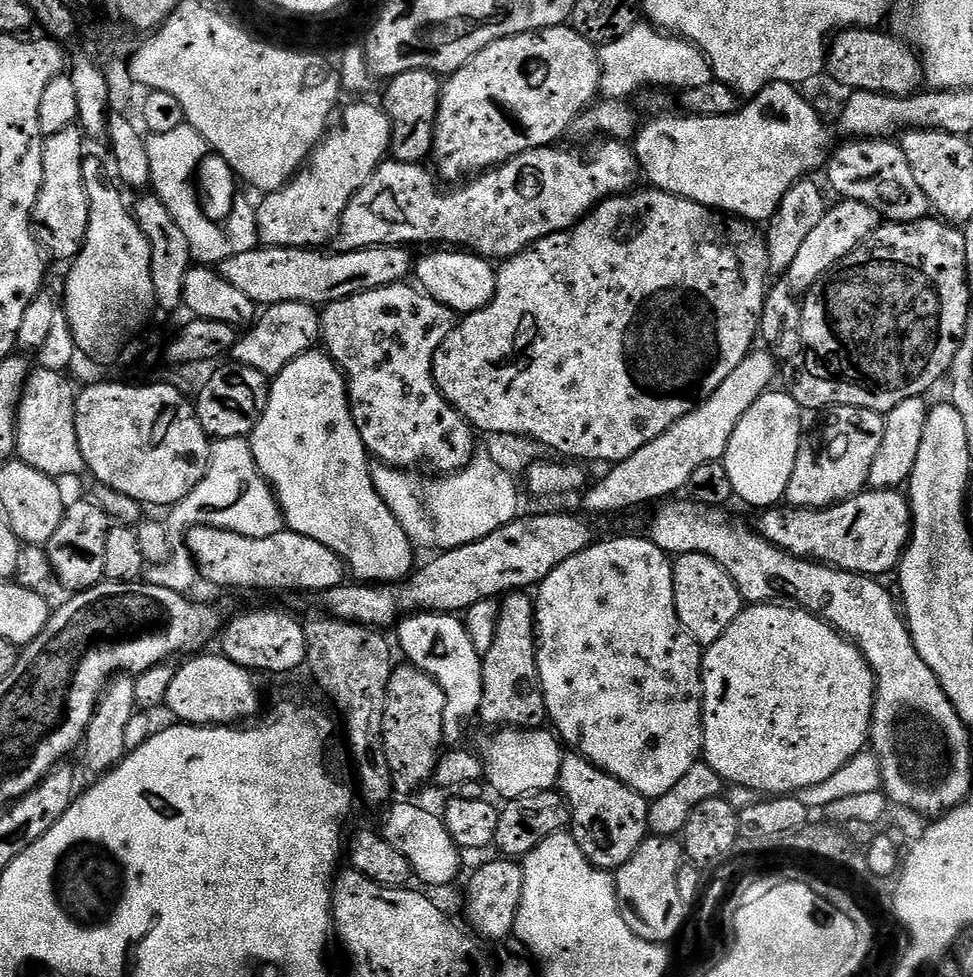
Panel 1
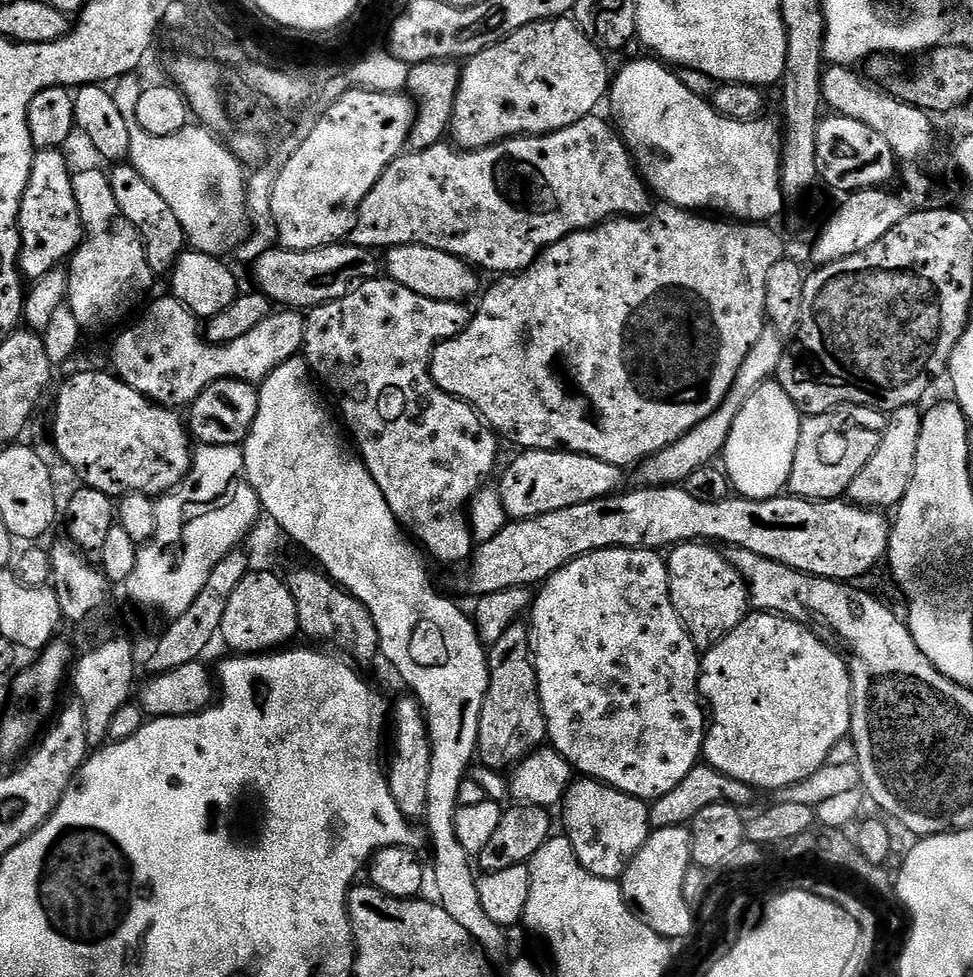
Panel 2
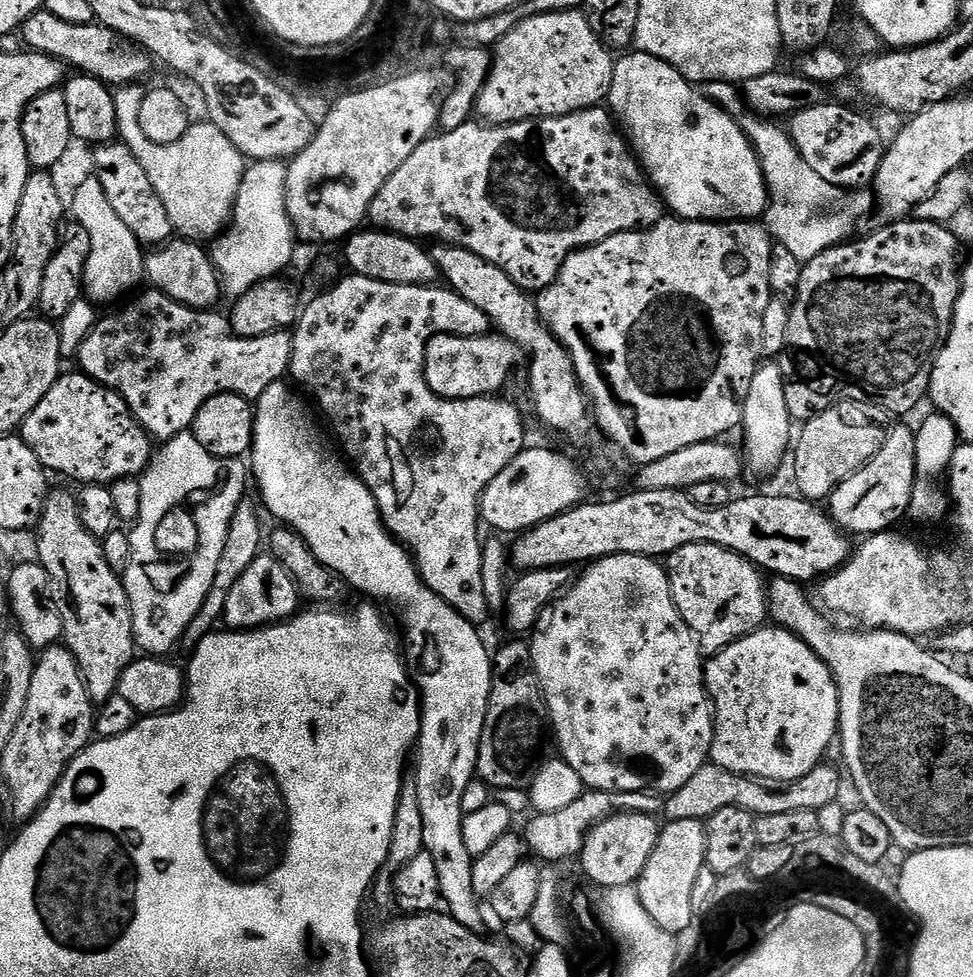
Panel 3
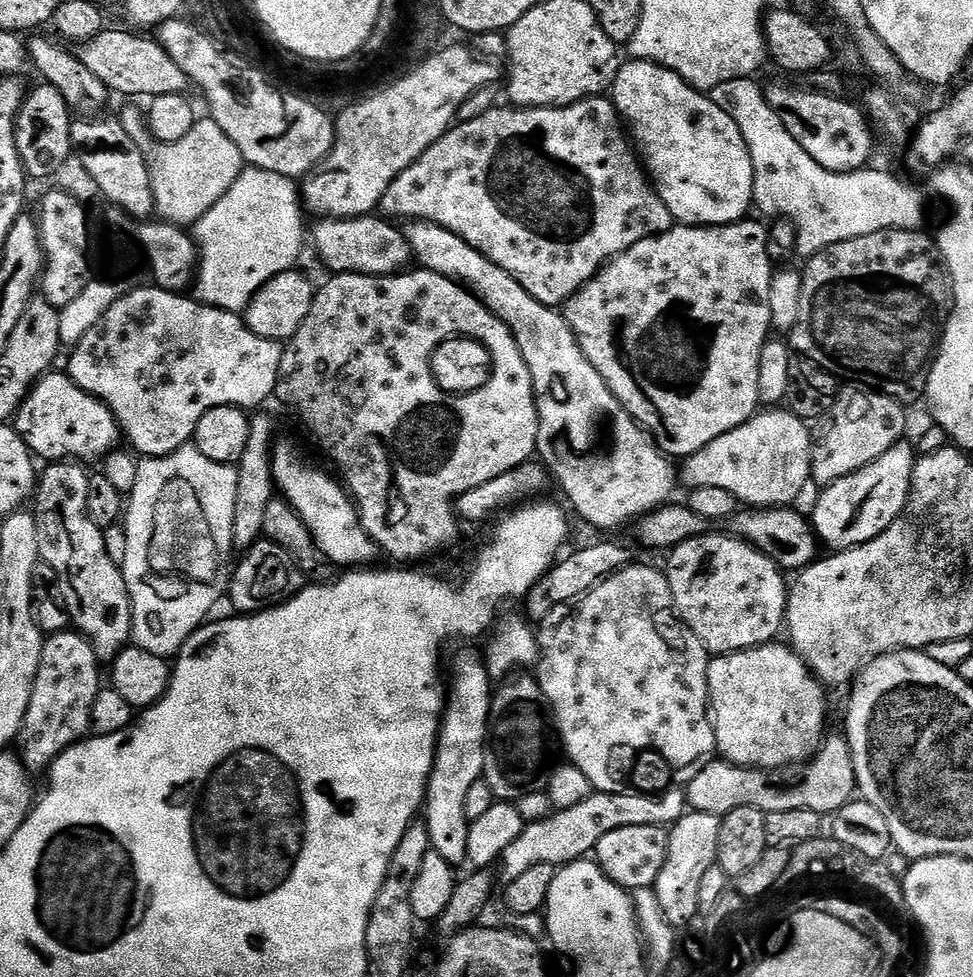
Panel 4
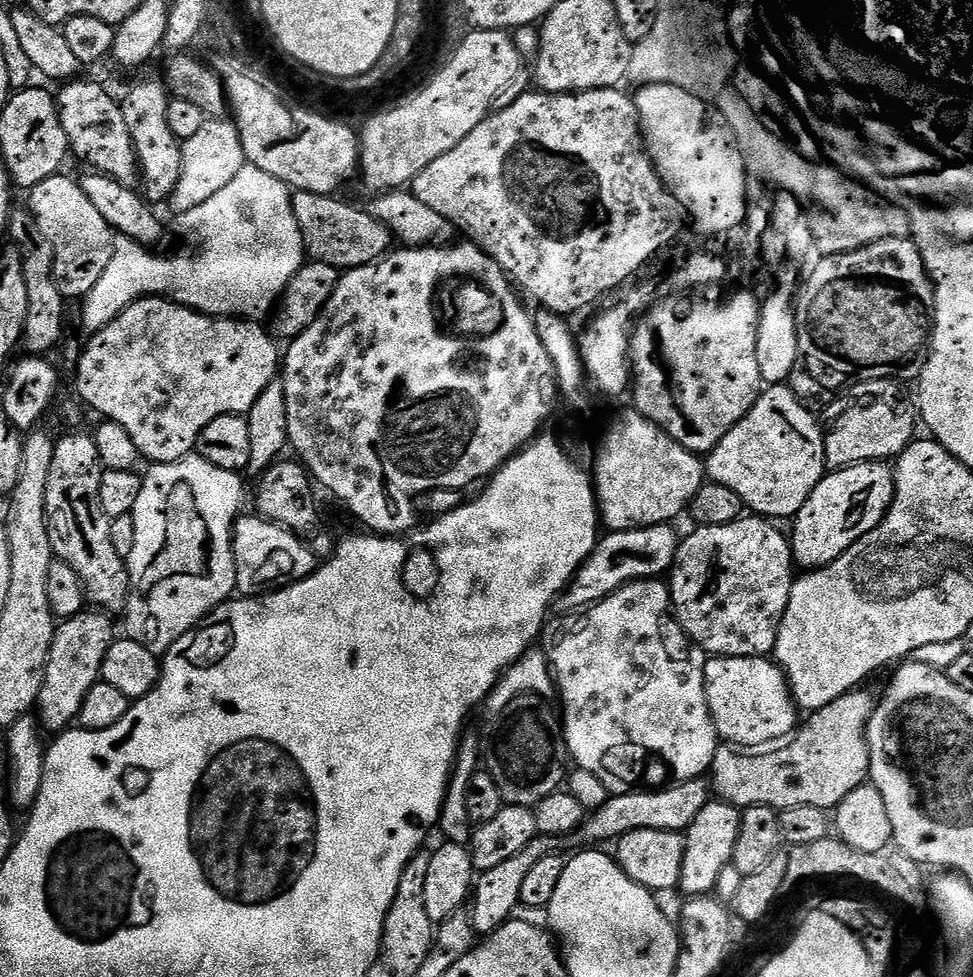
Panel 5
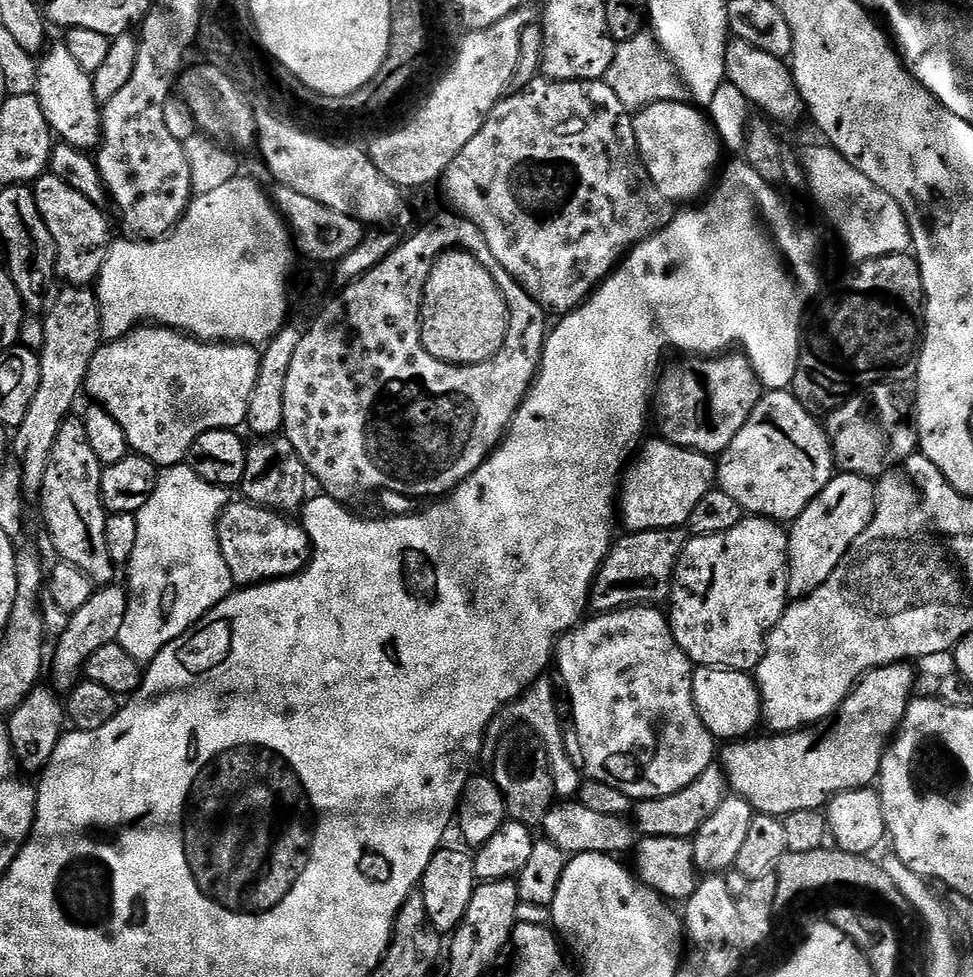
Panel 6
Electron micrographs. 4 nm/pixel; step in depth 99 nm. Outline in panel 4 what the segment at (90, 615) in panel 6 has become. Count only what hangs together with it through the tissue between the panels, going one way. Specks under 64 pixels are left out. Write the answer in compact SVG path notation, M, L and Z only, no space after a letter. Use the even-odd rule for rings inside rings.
M53 632L45 639L42 662L38 662L38 678L34 678L34 694L30 694L30 706L18 741L20 761L29 772L39 774L51 769L66 749L89 735L91 708L102 689L100 668L101 661L92 653L90 642L79 632Z

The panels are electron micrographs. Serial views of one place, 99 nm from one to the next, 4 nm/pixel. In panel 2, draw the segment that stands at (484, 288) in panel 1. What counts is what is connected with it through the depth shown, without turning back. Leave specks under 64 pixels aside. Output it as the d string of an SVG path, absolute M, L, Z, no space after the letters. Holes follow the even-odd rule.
M421 244L387 249L382 256L382 268L387 279L406 286L406 290L414 290L414 294L422 294L422 298L431 300L468 302L472 295L477 295L476 287L480 284L479 278L476 277L477 269L473 265L459 260L454 254L446 254L442 250L434 250Z

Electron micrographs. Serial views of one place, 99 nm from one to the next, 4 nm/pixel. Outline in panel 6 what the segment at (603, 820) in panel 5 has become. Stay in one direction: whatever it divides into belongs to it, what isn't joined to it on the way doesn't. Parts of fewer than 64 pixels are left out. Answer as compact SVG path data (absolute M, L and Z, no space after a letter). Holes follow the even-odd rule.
M713 762L709 768L702 770L702 774L698 778L694 778L694 782L690 782L690 786L678 790L678 794L639 801L635 805L635 831L641 837L688 840L696 835L702 822L706 822L706 818L710 818L710 814L714 814L714 810L718 810L718 806L722 806L724 797L729 795L729 792L728 779L725 778L719 763Z

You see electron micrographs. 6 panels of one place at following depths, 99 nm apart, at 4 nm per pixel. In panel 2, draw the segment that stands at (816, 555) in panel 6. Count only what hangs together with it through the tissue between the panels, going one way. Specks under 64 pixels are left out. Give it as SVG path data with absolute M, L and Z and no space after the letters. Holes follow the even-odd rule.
M915 404L887 413L882 429L884 437L878 450L874 450L874 458L870 458L862 474L850 482L846 496L851 503L873 510L895 509L906 494L906 486L910 486L910 478L914 474L914 458L918 458L918 438L922 434L923 417L923 411Z

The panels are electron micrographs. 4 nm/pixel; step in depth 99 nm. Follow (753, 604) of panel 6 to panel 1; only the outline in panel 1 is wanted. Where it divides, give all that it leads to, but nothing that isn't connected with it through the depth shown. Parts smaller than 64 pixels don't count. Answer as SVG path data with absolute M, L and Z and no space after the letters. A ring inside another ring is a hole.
M682 554L675 557L672 573L674 574L674 606L678 610L678 618L684 629L690 634L690 638L694 638L694 642L698 642L701 646L718 642L718 638L726 634L730 622L734 622L734 618L738 618L738 614L746 607L746 601L740 595L734 578L730 578L730 574L726 574L723 566L706 554Z

